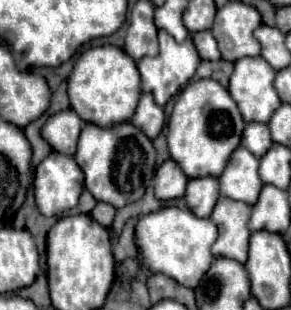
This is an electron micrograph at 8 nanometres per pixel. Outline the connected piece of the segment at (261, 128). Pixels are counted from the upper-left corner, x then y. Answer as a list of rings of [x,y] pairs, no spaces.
[[[248,122],[242,134],[242,146],[250,148],[250,152],[254,152],[254,156],[262,156],[262,152],[266,152],[266,148],[270,148],[272,138],[270,138],[270,130],[266,124],[262,122]]]

